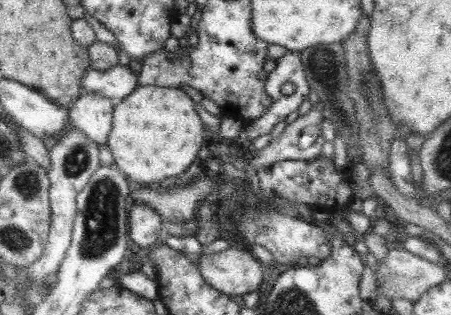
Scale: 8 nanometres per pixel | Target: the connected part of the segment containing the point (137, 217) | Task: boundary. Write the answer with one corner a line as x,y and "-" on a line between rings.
143,204
130,206
130,237
141,247
156,245
163,238
163,216
154,208

